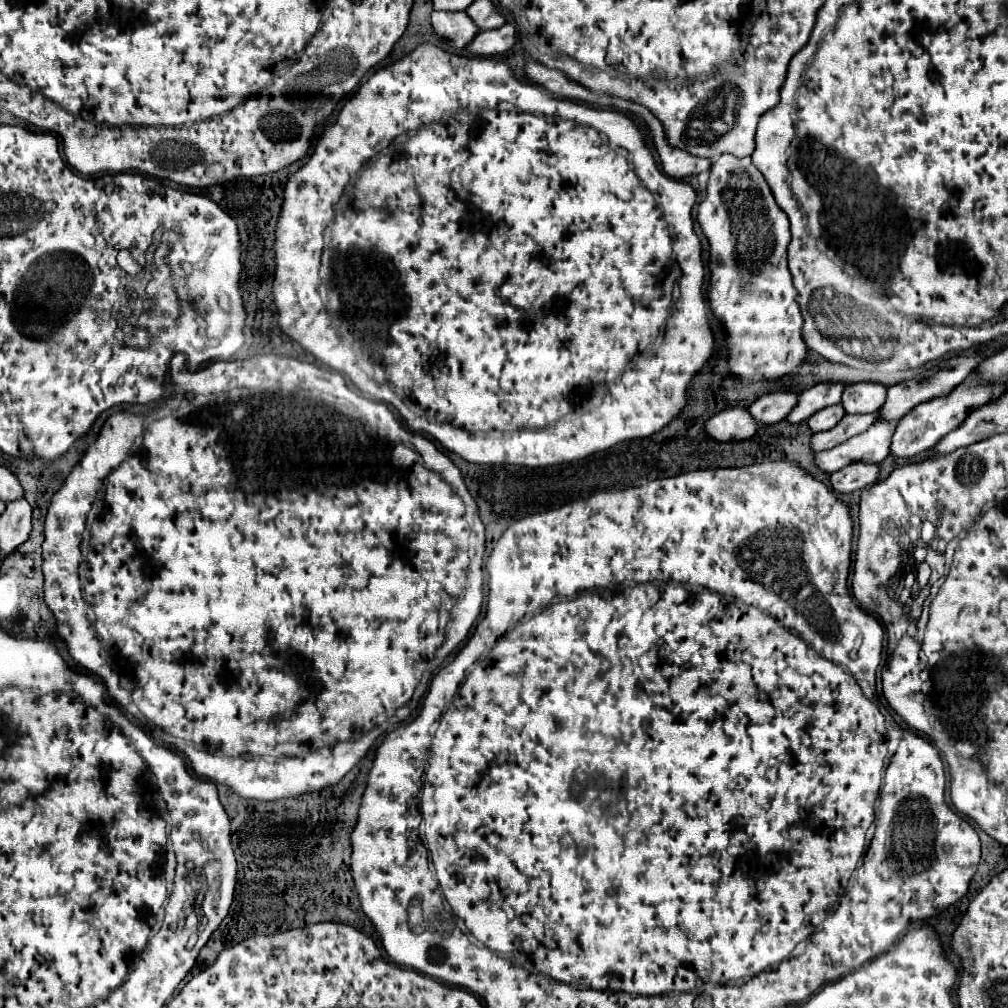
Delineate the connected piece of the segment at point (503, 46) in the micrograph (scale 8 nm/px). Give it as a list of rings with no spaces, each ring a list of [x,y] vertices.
[[[505,23],[499,29],[479,31],[475,39],[465,47],[473,55],[499,55],[511,49],[515,43],[515,27],[511,23]]]

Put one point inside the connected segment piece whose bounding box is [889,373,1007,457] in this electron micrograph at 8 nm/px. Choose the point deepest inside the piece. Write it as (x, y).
(920, 429)

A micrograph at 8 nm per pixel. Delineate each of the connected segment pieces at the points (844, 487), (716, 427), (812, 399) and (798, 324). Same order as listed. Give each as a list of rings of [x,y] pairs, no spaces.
[[[851,463],[835,473],[831,473],[831,487],[835,493],[849,495],[853,491],[865,489],[877,481],[879,467],[871,463]]]
[[[739,407],[721,411],[705,423],[705,433],[711,439],[723,443],[749,439],[751,435],[755,435],[755,431],[757,431],[755,419],[749,419],[747,409],[739,409]]]
[[[817,383],[811,389],[799,393],[797,405],[791,409],[791,413],[787,415],[785,421],[789,421],[789,423],[803,423],[813,413],[817,413],[819,409],[839,403],[843,387],[845,387],[843,383]]]
[[[721,155],[715,163],[711,163],[707,197],[699,203],[697,221],[709,241],[711,279],[707,299],[713,315],[727,331],[729,375],[741,383],[795,377],[807,355],[807,345],[803,341],[803,317],[797,303],[797,291],[787,269],[787,245],[791,241],[789,219],[777,207],[769,185],[749,157],[735,159],[733,155]]]

